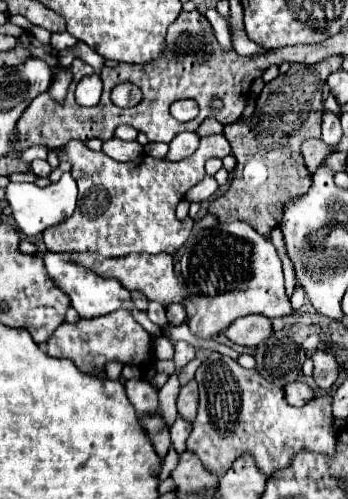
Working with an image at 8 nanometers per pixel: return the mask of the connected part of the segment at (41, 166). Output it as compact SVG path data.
M34 159L34 161L30 163L30 169L32 169L32 173L38 175L38 177L48 177L48 175L52 173L52 167L48 165L48 161L42 161L42 159Z

